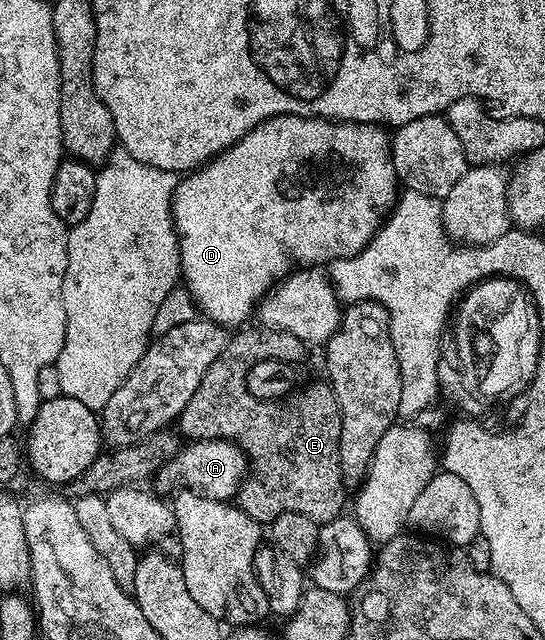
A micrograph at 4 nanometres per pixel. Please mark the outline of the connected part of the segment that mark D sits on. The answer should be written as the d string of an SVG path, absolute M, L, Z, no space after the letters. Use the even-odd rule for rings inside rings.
M279 115L267 119L251 131L247 131L247 135L243 135L243 139L236 141L230 149L225 149L212 161L205 162L201 168L184 174L177 182L177 190L173 192L173 221L177 229L178 249L181 252L181 277L184 288L196 302L196 308L208 320L226 327L244 326L249 321L248 317L254 316L261 298L274 288L275 283L289 276L289 264L293 264L293 267L321 267L339 257L353 257L359 251L363 251L363 247L367 247L367 243L377 234L377 230L397 204L398 196L399 182L388 128L358 121L328 121L325 117L299 115Z

